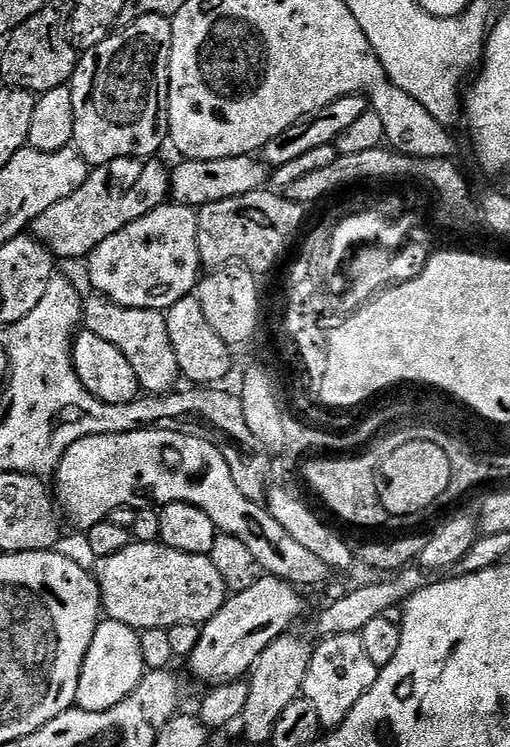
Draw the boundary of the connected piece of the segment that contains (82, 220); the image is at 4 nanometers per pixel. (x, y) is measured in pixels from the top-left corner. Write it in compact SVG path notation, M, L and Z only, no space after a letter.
M160 158L149 159L145 164L148 165L141 170L140 177L124 193L115 192L108 185L107 167L93 167L86 182L82 182L82 186L78 186L78 190L74 190L70 198L62 198L62 202L54 202L54 206L50 206L46 214L38 214L38 218L30 226L31 235L45 244L53 257L83 261L98 245L106 242L110 234L118 234L122 226L150 214L150 210L162 206L169 199L169 165L164 165Z

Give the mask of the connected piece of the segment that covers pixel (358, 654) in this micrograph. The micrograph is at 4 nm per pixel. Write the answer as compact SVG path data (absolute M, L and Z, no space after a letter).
M359 632L325 636L319 643L312 649L310 670L306 670L302 696L313 704L314 710L318 710L321 729L331 730L346 722L346 714L356 709L358 698L362 698L362 694L374 686L380 669L367 656Z

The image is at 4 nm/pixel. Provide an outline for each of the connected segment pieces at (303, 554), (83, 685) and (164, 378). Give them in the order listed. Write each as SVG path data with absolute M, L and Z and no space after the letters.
M138 430L126 434L106 434L105 436L87 436L66 450L54 473L54 496L62 509L63 515L76 530L93 528L98 522L107 520L108 515L119 508L147 508L153 504L189 504L198 506L210 522L214 522L217 533L238 538L254 554L257 565L267 575L277 576L279 580L287 580L289 584L303 586L316 584L319 580L327 581L330 569L318 554L306 550L285 528L279 524L278 518L269 514L263 503L247 500L238 491L234 478L230 475L230 466L226 466L226 458L222 458L222 450L202 438L194 438L190 434L178 434L170 430Z
M101 619L82 662L75 707L87 712L101 712L118 706L118 702L125 700L139 686L145 671L140 632L117 620Z
M99 294L85 299L82 304L82 324L85 329L98 338L106 338L110 346L118 346L130 362L136 380L141 389L148 394L167 394L177 387L176 380L181 379L178 358L174 355L174 346L170 346L170 334L166 331L164 312L155 308L127 308L106 300Z

